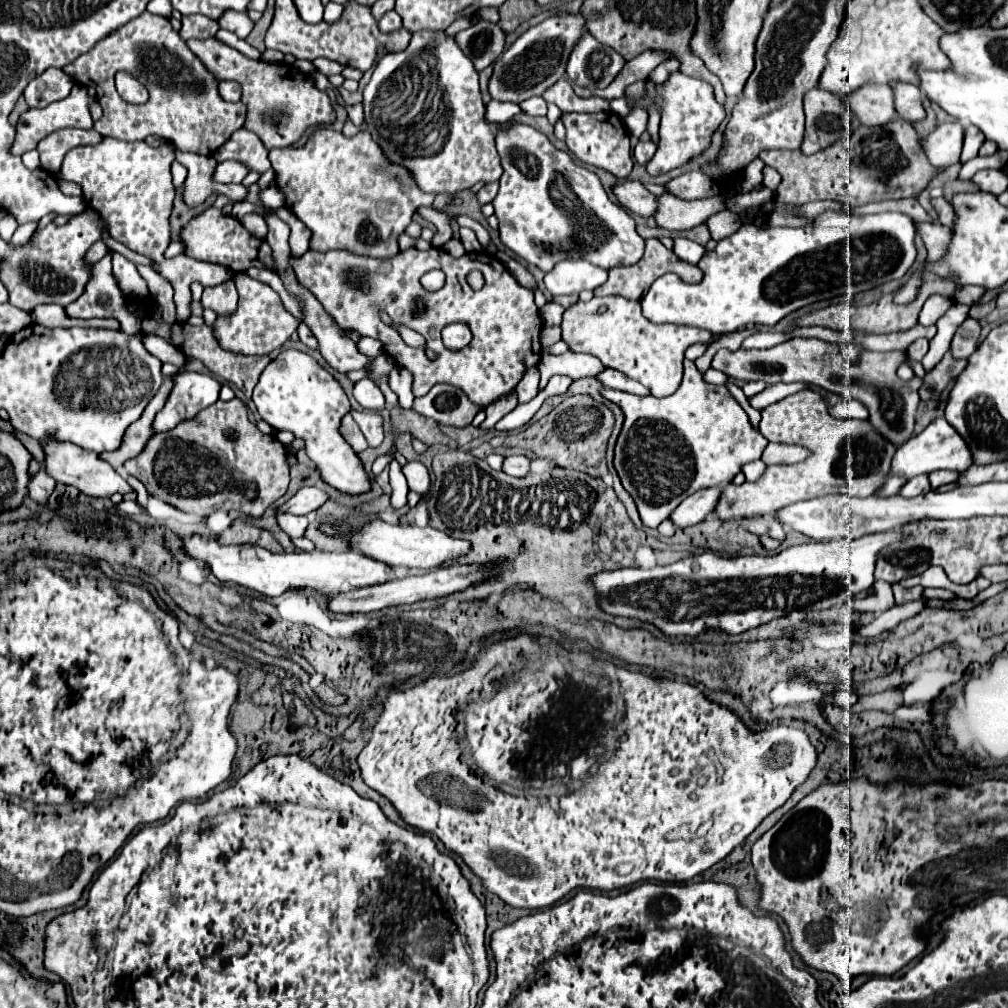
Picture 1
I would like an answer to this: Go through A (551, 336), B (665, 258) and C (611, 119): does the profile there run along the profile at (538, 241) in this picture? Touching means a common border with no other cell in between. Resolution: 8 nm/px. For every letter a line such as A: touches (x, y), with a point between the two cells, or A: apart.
A: apart
B: touches (636, 261)
C: touches (573, 158)

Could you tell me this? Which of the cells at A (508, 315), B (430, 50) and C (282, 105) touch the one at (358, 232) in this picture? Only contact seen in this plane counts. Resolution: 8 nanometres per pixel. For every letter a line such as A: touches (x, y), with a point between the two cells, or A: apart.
A: touches (354, 253)
B: touches (396, 163)
C: touches (280, 147)

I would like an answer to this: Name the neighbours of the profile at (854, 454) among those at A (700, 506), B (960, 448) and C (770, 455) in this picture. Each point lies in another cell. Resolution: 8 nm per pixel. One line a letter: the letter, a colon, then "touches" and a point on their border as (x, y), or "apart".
A: touches (717, 500)
B: touches (890, 461)
C: touches (792, 444)

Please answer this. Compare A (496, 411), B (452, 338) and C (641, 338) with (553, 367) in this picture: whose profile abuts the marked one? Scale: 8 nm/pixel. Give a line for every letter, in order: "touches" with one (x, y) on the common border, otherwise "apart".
A: apart
B: apart
C: touches (591, 354)

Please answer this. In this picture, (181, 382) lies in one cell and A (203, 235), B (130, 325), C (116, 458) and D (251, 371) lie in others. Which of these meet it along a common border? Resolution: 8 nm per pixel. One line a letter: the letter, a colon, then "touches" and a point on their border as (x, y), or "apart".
A: apart
B: apart
C: touches (163, 405)
D: touches (215, 376)

